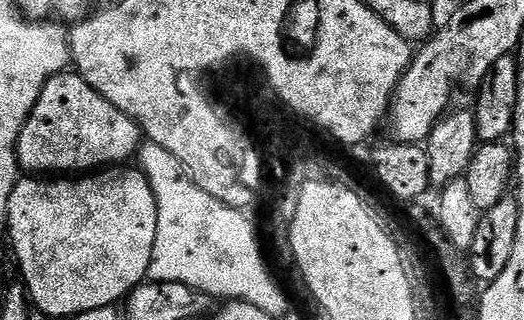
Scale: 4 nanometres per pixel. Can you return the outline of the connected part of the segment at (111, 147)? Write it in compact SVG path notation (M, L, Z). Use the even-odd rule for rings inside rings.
M62 72L55 74L47 80L47 84L43 88L43 92L39 96L39 100L35 104L35 108L31 112L31 116L23 124L23 128L19 132L19 140L17 141L17 162L22 171L28 172L33 176L65 176L70 172L97 172L102 168L117 168L125 162L128 158L132 159L137 151L141 149L143 135L141 127L137 125L135 120L131 120L131 116L127 116L123 112L119 112L119 108L115 108L115 104L108 102L103 96L99 96L99 92L95 92L95 88L91 88L91 84L87 84L87 80L83 80L80 74L76 72Z

